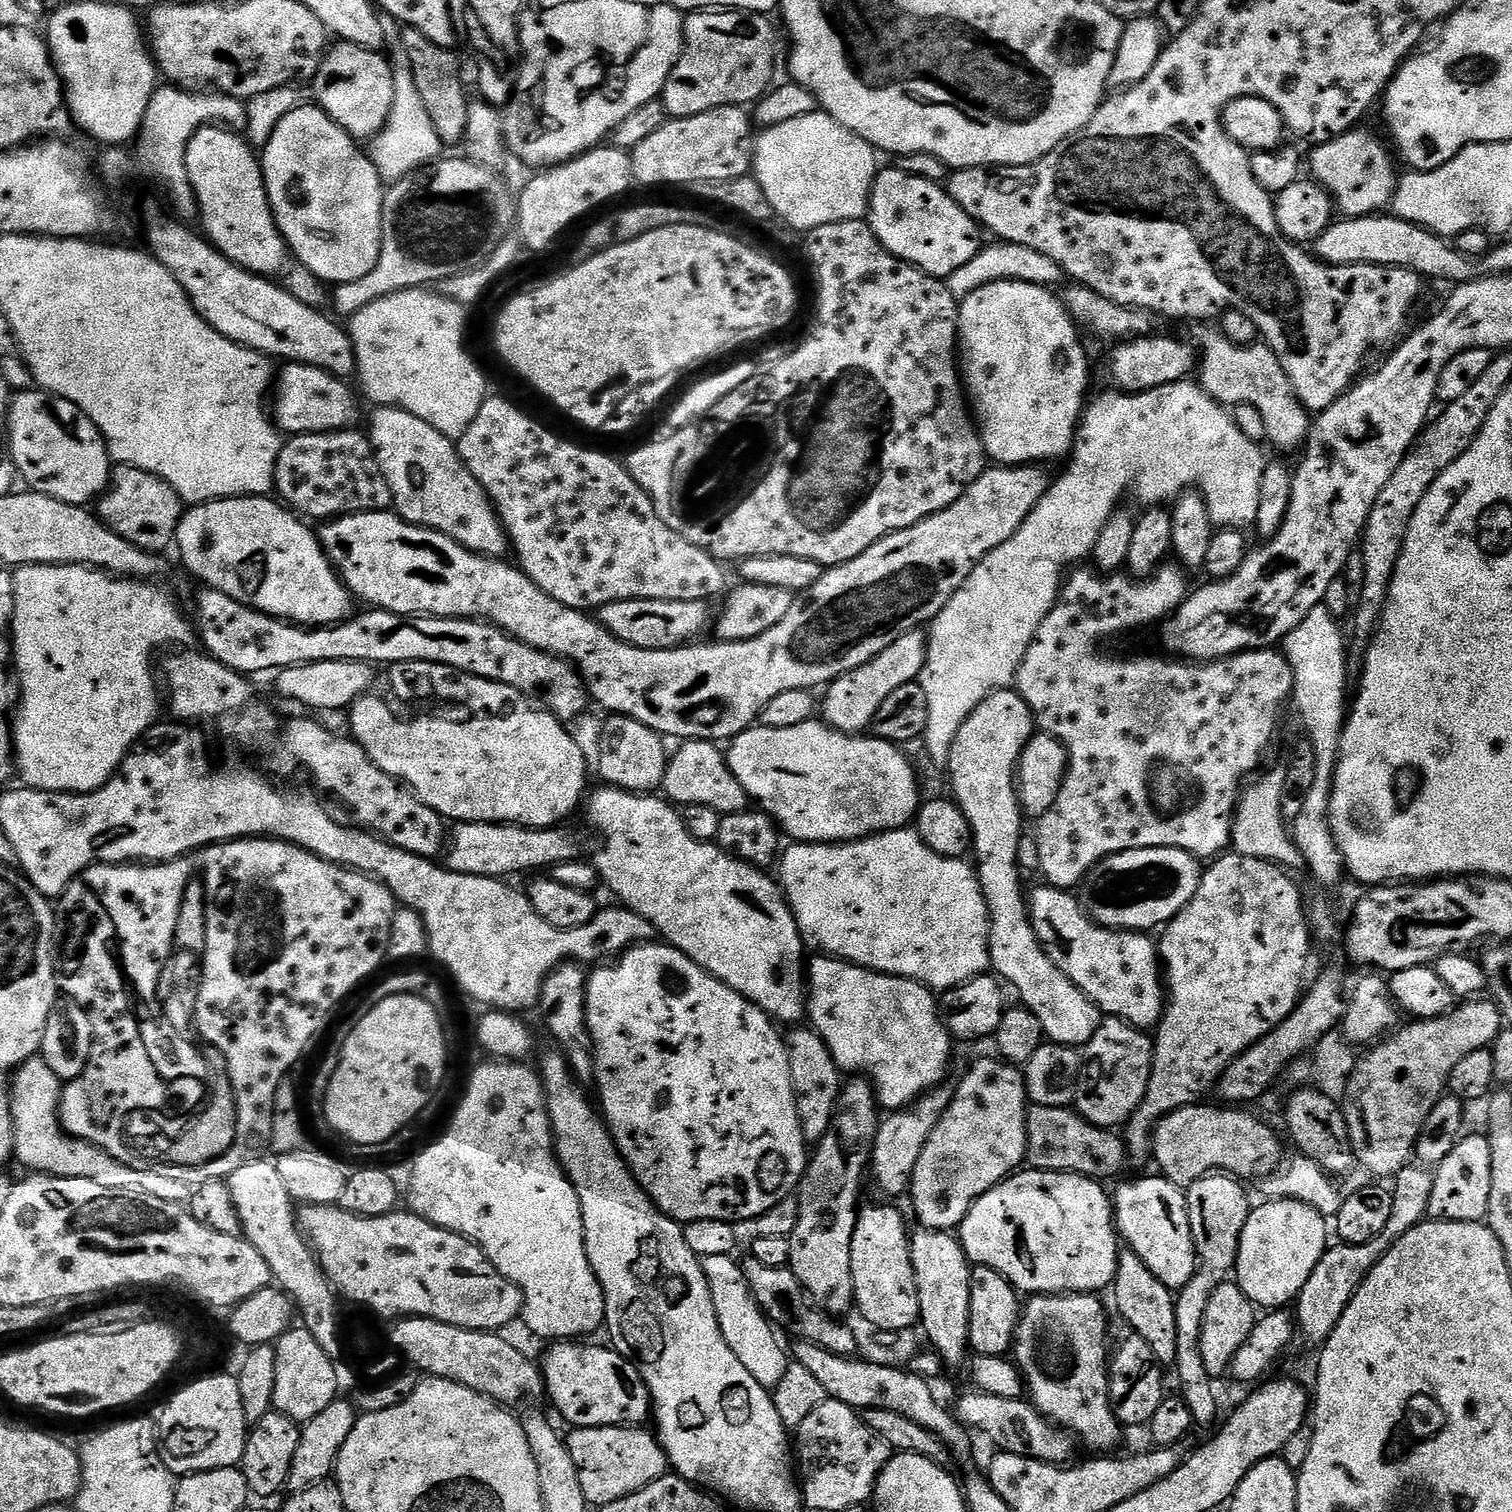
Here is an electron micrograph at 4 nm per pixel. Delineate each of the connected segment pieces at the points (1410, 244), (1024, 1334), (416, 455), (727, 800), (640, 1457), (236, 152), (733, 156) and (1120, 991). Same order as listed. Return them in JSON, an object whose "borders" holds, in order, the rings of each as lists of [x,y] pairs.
{"borders":[[[[1373,214],[1337,219],[1316,239],[1314,255],[1325,264],[1385,264],[1387,268],[1408,268],[1422,278],[1432,280],[1452,280],[1453,285],[1465,284],[1477,275],[1473,257],[1464,256],[1455,247],[1446,245],[1445,237],[1429,232],[1418,224],[1399,220],[1394,214]]],[[[1036,1294],[1032,1300],[1023,1305],[1020,1314],[1020,1327],[1016,1329],[1016,1342],[1014,1345],[1014,1363],[1026,1385],[1027,1395],[1031,1403],[1036,1405],[1036,1409],[1047,1416],[1054,1424],[1059,1424],[1062,1428],[1067,1428],[1073,1437],[1078,1438],[1081,1445],[1093,1448],[1093,1453],[1108,1454],[1112,1447],[1120,1440],[1122,1425],[1112,1412],[1112,1396],[1108,1392],[1108,1374],[1110,1371],[1110,1348],[1108,1352],[1108,1316],[1104,1313],[1104,1304],[1100,1301],[1101,1297],[1096,1294]]],[[[377,407],[375,411],[372,421],[366,427],[366,435],[372,442],[372,455],[375,456],[386,482],[390,482],[396,515],[420,528],[446,534],[466,550],[477,552],[480,556],[503,557],[504,551],[507,553],[510,548],[508,535],[504,533],[504,526],[496,514],[492,499],[486,494],[486,490],[482,490],[474,474],[466,470],[457,445],[447,440],[438,430],[434,430],[434,426],[422,422],[422,418],[414,418],[414,414],[406,410]]],[[[686,740],[679,746],[681,748],[677,752],[671,753],[662,785],[663,795],[673,805],[710,806],[722,814],[749,811],[748,792],[742,786],[742,782],[734,778],[728,765],[728,757],[719,743],[711,740]]],[[[619,1424],[618,1426],[572,1428],[569,1431],[570,1434],[567,1433],[568,1450],[571,1457],[574,1458],[574,1465],[578,1470],[578,1479],[582,1484],[582,1492],[589,1505],[600,1504],[600,1506],[606,1506],[610,1502],[618,1502],[618,1498],[626,1498],[630,1494],[642,1490],[642,1486],[650,1486],[650,1482],[669,1475],[668,1455],[664,1453],[664,1448],[659,1439],[649,1429],[648,1433],[646,1429],[647,1427],[644,1426]]],[[[224,126],[199,128],[184,161],[208,243],[248,272],[279,277],[289,263],[290,249],[276,224],[264,185],[264,169],[252,145],[243,135]]],[[[743,107],[715,108],[690,118],[669,119],[646,142],[633,148],[632,179],[639,184],[688,184],[703,180],[733,180],[754,168],[754,120]]],[[[1043,887],[1033,892],[1031,889],[1027,897],[1028,916],[1050,962],[1054,962],[1078,990],[1085,992],[1105,1017],[1125,1020],[1141,1030],[1155,1029],[1166,1003],[1157,941],[1142,932],[1102,928],[1084,915],[1079,899],[1071,891]]]]}

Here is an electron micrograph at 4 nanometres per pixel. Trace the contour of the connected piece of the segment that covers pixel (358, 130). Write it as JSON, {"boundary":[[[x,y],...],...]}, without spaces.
{"boundary":[[[333,43],[325,51],[324,61],[310,84],[316,91],[314,100],[318,107],[360,142],[377,136],[384,129],[394,102],[394,68],[380,55],[379,51],[357,44]]]}

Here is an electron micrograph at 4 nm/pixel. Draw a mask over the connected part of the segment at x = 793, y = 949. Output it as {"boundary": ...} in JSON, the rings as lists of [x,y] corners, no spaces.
{"boundary":[[[600,786],[600,789],[591,796],[592,793],[586,800],[588,820],[594,827],[600,828],[601,834],[604,835],[604,841],[601,842],[600,849],[596,852],[594,867],[602,884],[605,884],[620,899],[617,901],[621,905],[627,906],[631,912],[637,912],[639,916],[646,918],[646,922],[650,922],[659,935],[661,932],[664,935],[661,937],[673,948],[686,954],[704,971],[709,972],[714,978],[718,978],[726,986],[730,986],[738,994],[745,996],[752,1004],[757,1004],[765,1014],[772,1017],[773,1021],[779,1022],[781,1025],[783,1025],[782,1023],[788,1024],[787,1026],[799,1025],[806,1016],[806,956],[804,960],[806,945],[800,937],[798,922],[794,918],[787,900],[784,899],[784,889],[780,887],[779,883],[773,877],[771,880],[767,871],[756,868],[753,864],[747,864],[745,860],[736,859],[735,855],[723,852],[715,843],[696,840],[686,830],[683,815],[667,799],[661,798],[659,795],[656,797],[656,794],[624,792],[620,788]]]}

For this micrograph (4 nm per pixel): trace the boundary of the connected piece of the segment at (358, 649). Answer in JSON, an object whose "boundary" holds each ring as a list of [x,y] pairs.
{"boundary":[[[205,587],[204,592],[200,592],[196,596],[196,616],[194,615],[194,624],[198,629],[198,640],[201,640],[203,651],[209,656],[213,656],[218,662],[222,662],[227,668],[232,668],[235,672],[241,674],[249,674],[248,672],[268,672],[279,670],[281,668],[293,668],[299,664],[317,664],[318,662],[338,662],[339,660],[361,660],[363,664],[371,664],[373,666],[391,666],[393,664],[401,664],[407,660],[425,660],[426,662],[434,662],[435,664],[445,664],[451,668],[457,668],[463,672],[473,672],[476,676],[481,676],[487,680],[493,680],[499,684],[510,686],[514,690],[521,692],[523,696],[528,697],[529,701],[535,702],[543,711],[552,713],[557,720],[561,722],[569,722],[575,716],[580,716],[584,712],[584,707],[590,704],[590,697],[587,688],[584,686],[584,679],[580,673],[560,656],[551,656],[542,650],[534,650],[530,646],[526,646],[520,640],[515,640],[509,636],[507,632],[497,628],[496,625],[487,623],[479,618],[474,620],[444,620],[440,616],[396,616],[392,612],[381,612],[379,610],[364,610],[359,614],[353,615],[351,618],[344,621],[343,624],[333,624],[331,626],[297,626],[286,620],[278,620],[274,616],[268,616],[265,612],[257,612],[255,608],[250,608],[248,605],[238,602],[234,598],[230,598],[226,594],[216,591],[214,588]]]}

